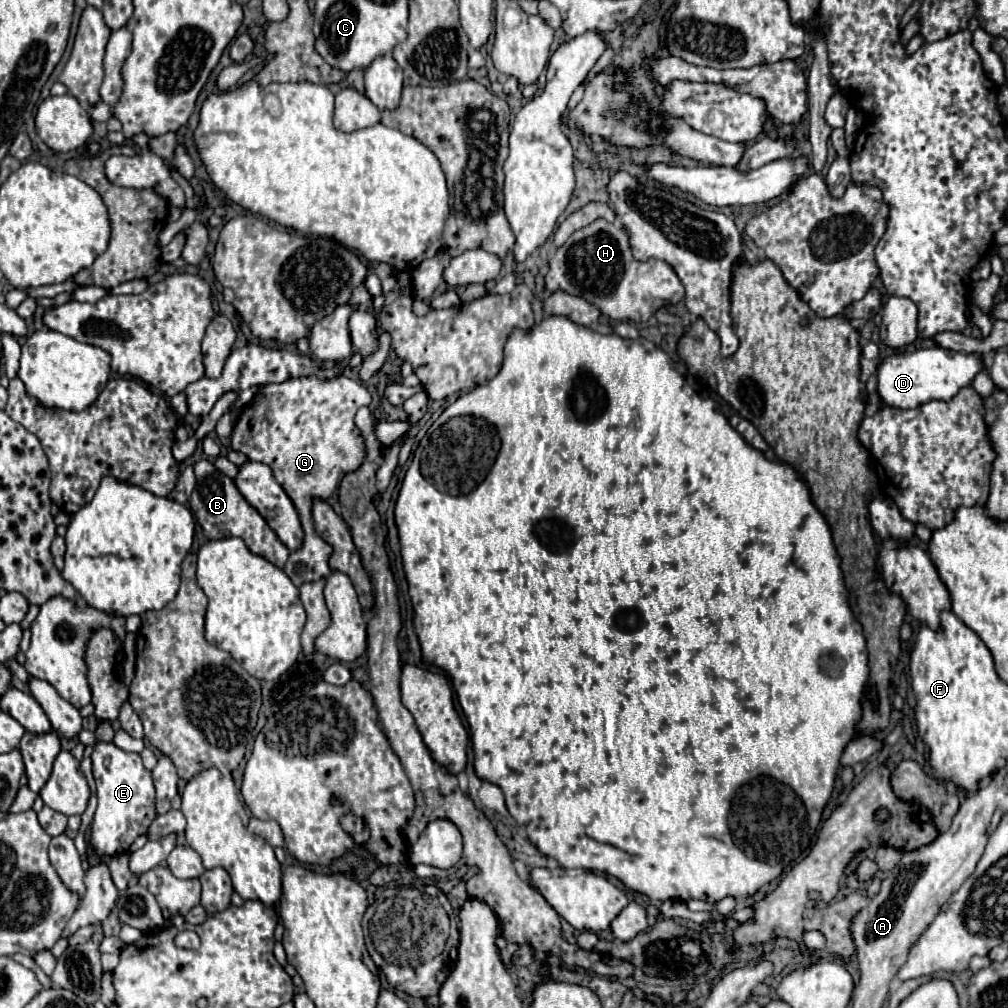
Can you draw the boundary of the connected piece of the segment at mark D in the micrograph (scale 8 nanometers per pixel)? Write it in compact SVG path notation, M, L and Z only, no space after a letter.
M941 347L917 349L917 351L903 351L891 357L885 357L877 367L877 381L879 381L879 397L897 409L915 409L929 401L949 401L959 393L959 389L969 387L973 377L983 369L983 363L977 355L971 353L957 353Z

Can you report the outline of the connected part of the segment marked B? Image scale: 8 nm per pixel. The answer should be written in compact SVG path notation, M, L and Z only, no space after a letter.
M199 461L193 465L195 467L195 477L197 485L195 491L191 493L189 505L193 515L197 517L199 525L203 527L203 533L207 539L221 539L221 537L241 537L247 543L247 549L255 555L263 555L269 563L275 563L275 567L283 569L289 549L281 543L281 539L275 535L275 531L265 523L265 519L257 513L255 507L251 507L245 497L237 491L233 479L223 475L221 471L215 469L211 461Z

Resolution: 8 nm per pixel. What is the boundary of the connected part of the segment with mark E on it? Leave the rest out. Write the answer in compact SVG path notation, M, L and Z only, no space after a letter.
M99 741L93 749L93 777L97 783L97 811L91 823L91 847L99 857L129 853L129 847L155 821L155 787L151 771L141 763L139 753L125 753L113 743Z

